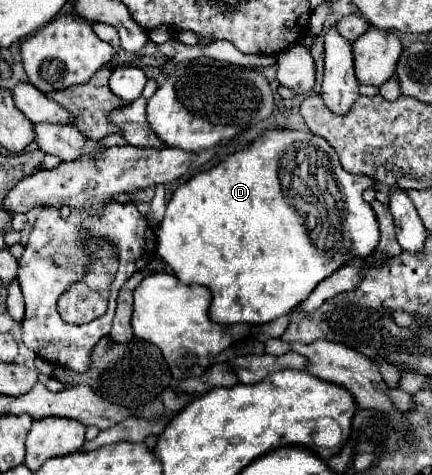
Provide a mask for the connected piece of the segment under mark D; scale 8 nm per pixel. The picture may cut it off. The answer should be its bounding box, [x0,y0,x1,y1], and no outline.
[157,131,379,325]

